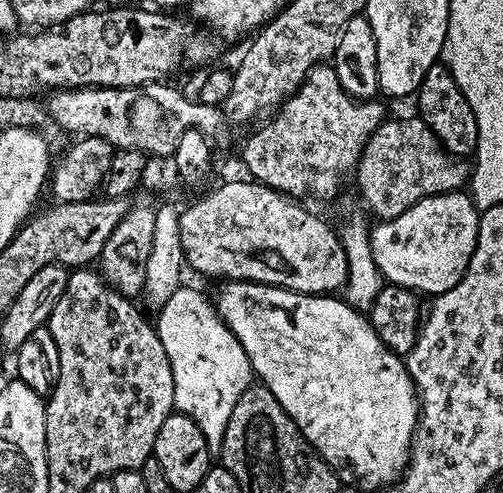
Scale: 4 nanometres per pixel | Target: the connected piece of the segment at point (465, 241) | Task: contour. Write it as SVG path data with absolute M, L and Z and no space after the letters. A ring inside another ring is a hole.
M468 192L440 193L415 203L403 215L381 219L369 230L371 255L375 255L375 267L379 267L382 278L390 285L412 289L418 295L436 295L451 291L467 271L475 243L479 235L479 210Z

